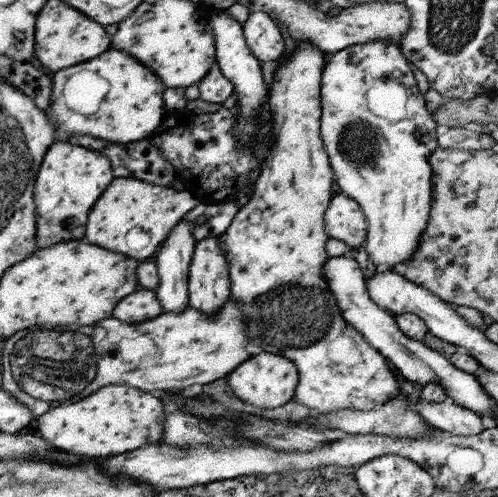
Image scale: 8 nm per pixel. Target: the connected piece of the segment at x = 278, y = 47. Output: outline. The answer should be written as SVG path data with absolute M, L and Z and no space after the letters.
M251 10L243 24L243 34L249 50L257 60L263 62L277 62L281 52L285 50L285 40L273 18L267 12Z

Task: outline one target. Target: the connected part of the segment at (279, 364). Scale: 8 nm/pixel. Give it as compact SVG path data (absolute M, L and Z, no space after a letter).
M259 352L257 356L251 356L249 360L245 360L245 364L241 364L241 368L227 376L227 386L235 394L235 398L245 406L253 406L259 410L273 410L285 406L291 398L295 398L297 384L299 384L297 366L285 356L269 352Z

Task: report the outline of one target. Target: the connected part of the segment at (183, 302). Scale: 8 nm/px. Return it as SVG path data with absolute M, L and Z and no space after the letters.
M181 218L181 222L169 232L167 240L161 244L161 250L155 256L155 266L159 274L159 286L157 286L157 300L163 306L165 314L179 314L189 306L189 268L193 260L197 240L193 236L193 226Z

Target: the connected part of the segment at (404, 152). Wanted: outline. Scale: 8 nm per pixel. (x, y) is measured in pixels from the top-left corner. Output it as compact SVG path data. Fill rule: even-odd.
M371 40L369 44L357 44L357 46L349 46L343 48L341 52L337 52L337 56L331 56L331 60L323 66L321 72L321 140L323 146L329 148L329 164L333 164L333 180L337 180L339 190L335 188L335 192L341 192L345 196L353 196L353 200L357 200L357 206L361 206L361 214L365 214L367 218L367 240L365 240L365 252L369 256L369 260L379 266L385 264L387 270L399 270L401 264L413 256L413 252L417 250L417 240L421 236L421 232L425 230L427 218L429 218L429 206L431 206L431 168L429 168L429 154L435 152L437 146L437 124L433 120L433 114L429 114L425 98L419 94L417 90L417 82L413 78L413 72L409 68L409 62L405 60L405 56L399 50L399 44L391 44L389 40Z

